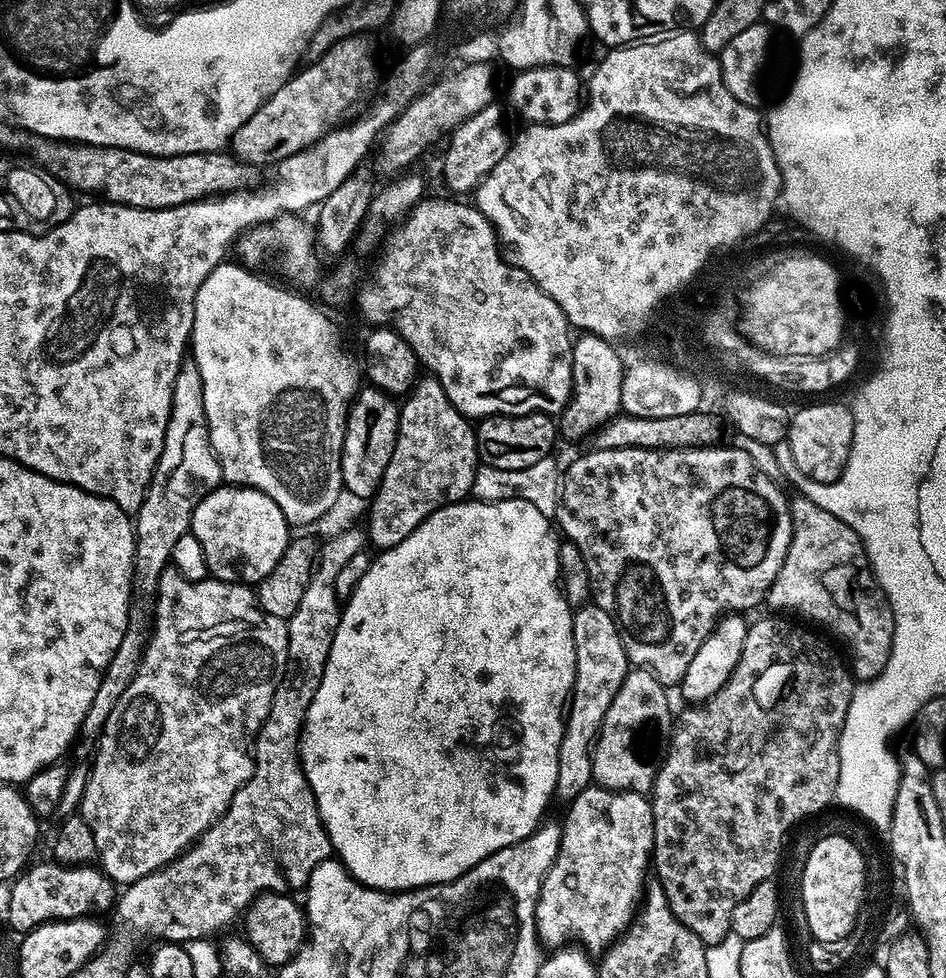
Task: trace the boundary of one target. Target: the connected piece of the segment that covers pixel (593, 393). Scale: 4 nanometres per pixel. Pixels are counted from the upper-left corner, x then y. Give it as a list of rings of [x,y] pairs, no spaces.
[[[580,334],[572,345],[572,396],[558,416],[558,432],[568,440],[591,437],[605,422],[621,415],[622,378],[626,360],[616,353],[617,345],[603,336]]]

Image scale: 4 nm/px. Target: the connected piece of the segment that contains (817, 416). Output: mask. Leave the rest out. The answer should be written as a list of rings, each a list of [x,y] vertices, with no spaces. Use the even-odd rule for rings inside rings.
[[[808,404],[791,413],[786,437],[790,451],[802,473],[822,483],[834,483],[848,464],[854,438],[854,418],[845,404]]]

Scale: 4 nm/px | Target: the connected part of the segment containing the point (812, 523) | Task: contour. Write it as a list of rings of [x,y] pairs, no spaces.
[[[797,495],[795,499],[790,504],[790,546],[782,570],[778,570],[778,578],[774,578],[768,591],[767,607],[777,608],[772,610],[780,614],[797,612],[821,624],[826,631],[833,631],[848,647],[852,658],[850,670],[855,679],[860,682],[873,680],[882,674],[892,649],[894,618],[888,599],[876,584],[856,531],[806,497]]]

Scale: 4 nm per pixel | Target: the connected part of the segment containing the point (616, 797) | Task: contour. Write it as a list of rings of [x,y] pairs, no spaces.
[[[590,786],[571,800],[567,808],[560,830],[560,849],[542,882],[536,903],[536,937],[548,950],[578,942],[589,954],[603,954],[628,929],[642,903],[654,846],[652,801],[642,792],[612,792]]]

